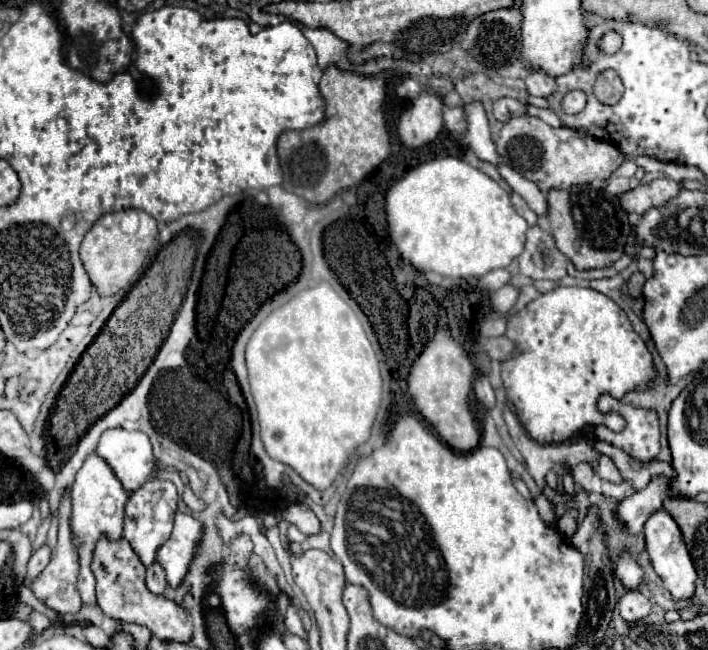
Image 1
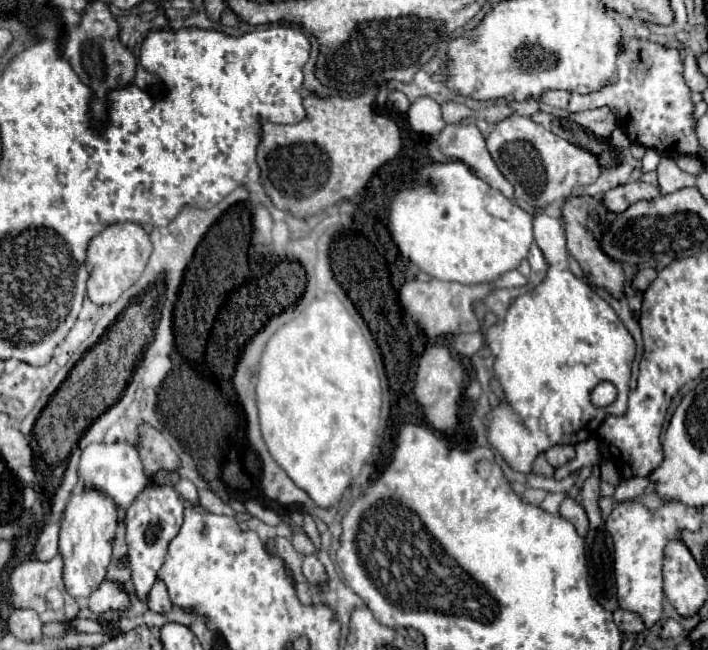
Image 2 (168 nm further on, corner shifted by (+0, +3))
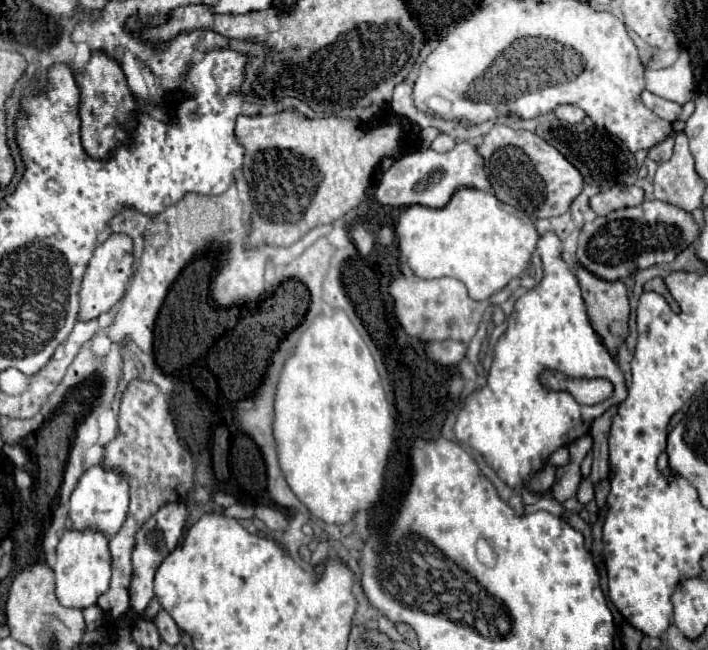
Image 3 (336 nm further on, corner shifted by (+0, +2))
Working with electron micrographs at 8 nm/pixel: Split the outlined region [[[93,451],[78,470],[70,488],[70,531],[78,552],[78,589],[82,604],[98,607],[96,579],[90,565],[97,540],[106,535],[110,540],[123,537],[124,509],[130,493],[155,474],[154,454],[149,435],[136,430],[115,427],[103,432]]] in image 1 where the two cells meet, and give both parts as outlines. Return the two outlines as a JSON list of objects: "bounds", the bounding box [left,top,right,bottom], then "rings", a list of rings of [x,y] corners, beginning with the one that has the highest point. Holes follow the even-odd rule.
[{"bounds":[96,427,155,493],"rings":[[[115,427],[103,432],[96,452],[113,468],[125,491],[130,493],[155,474],[154,454],[149,435]]]},{"bounds":[70,451,130,607],"rings":[[[96,451],[84,459],[83,466],[78,470],[74,481],[70,488],[70,531],[73,532],[73,541],[78,552],[78,563],[80,563],[78,589],[82,604],[98,607],[96,579],[90,568],[93,550],[97,540],[100,540],[103,535],[110,540],[123,537],[124,509],[130,492],[125,491],[121,481],[114,475],[113,468],[110,468],[110,464],[97,455]]]}]

